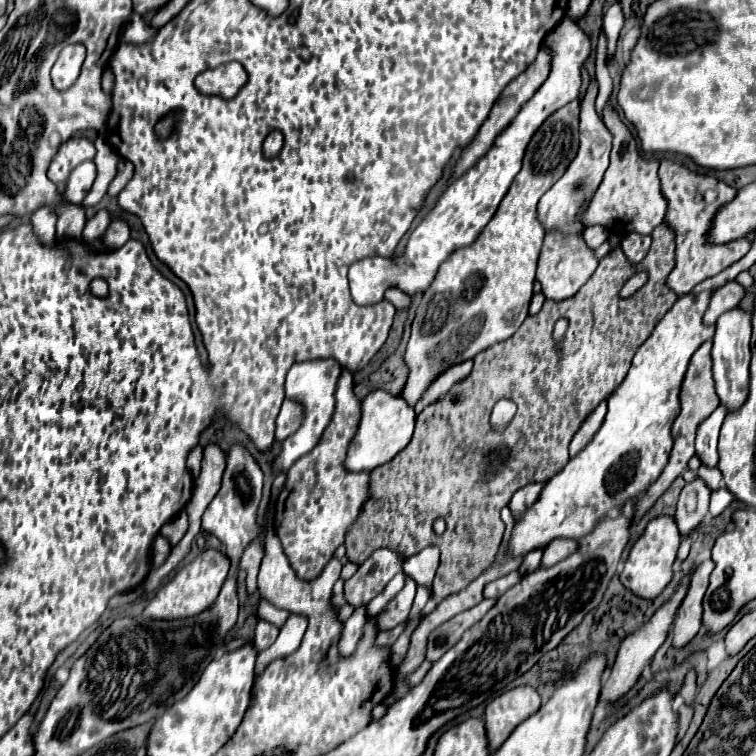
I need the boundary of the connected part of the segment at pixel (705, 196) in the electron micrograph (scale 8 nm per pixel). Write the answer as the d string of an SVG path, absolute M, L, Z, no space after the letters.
M662 161L660 165L660 181L662 181L662 193L668 199L668 213L666 213L666 223L676 231L676 269L668 277L668 287L676 295L686 295L690 293L700 281L710 279L730 267L732 263L740 261L752 247L748 239L738 239L730 241L724 245L710 243L708 229L712 225L712 217L716 211L732 201L736 197L736 189L722 183L720 179L712 175L698 175L688 171L686 167L680 167L672 161Z

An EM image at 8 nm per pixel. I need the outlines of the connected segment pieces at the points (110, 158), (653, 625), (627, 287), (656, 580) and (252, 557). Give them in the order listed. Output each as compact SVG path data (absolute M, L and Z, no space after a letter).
M101 136L96 139L94 145L96 145L96 149L98 149L98 153L96 153L96 157L94 157L94 163L96 163L96 167L98 167L98 177L96 177L96 181L94 181L94 185L92 185L92 189L90 189L90 193L88 193L88 195L84 197L84 201L80 203L80 207L84 207L84 209L94 207L94 205L104 197L104 193L106 193L110 181L112 181L114 175L116 175L116 163L118 163L116 151L114 151Z
M690 575L682 577L680 581L680 587L672 593L672 597L652 615L652 621L648 621L648 625L644 625L644 629L636 629L636 633L630 633L622 643L620 643L620 649L616 653L616 661L612 665L612 671L610 671L610 677L608 681L604 683L602 691L600 691L600 701L606 701L606 703L616 703L620 701L640 679L640 675L644 673L644 669L652 663L652 657L654 653L660 649L660 645L666 641L668 633L670 633L670 625L674 621L674 615L686 595L686 589L688 589L688 583L690 583Z
M640 271L640 273L634 273L624 285L622 285L622 289L620 289L620 297L622 299L626 299L626 297L630 297L632 293L636 293L644 283L646 283L646 279L648 279L648 273L644 273L644 271Z
M658 517L648 523L644 535L632 545L630 555L624 563L624 569L620 573L620 581L626 589L632 589L638 597L654 599L662 593L662 589L672 579L672 565L676 561L676 553L680 547L680 533L676 529L676 523L672 517Z
M252 541L244 555L242 555L242 569L246 569L248 577L246 577L246 587L248 587L248 593L254 593L256 591L256 575L258 575L258 569L260 569L260 563L262 563L262 557L264 557L264 545L262 541Z

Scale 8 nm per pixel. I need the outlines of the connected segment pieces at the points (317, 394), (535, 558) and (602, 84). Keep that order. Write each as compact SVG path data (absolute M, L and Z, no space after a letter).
M314 359L314 361L296 363L288 371L288 377L286 377L286 397L302 405L304 419L302 419L300 429L282 443L282 453L276 459L276 463L274 463L278 467L278 471L288 471L290 465L298 457L310 453L316 447L316 443L320 441L320 437L322 437L324 429L328 427L328 423L332 419L332 413L334 413L334 405L336 405L334 393L336 393L338 377L340 377L340 365L334 359Z
M545 547L538 548L535 551L528 553L523 558L523 562L519 567L519 572L521 575L531 573L540 567L544 548Z
M601 30L597 41L595 54L595 77L598 83L598 95L595 101L595 107L598 114L602 117L603 108L612 91L612 79L606 66L607 39Z

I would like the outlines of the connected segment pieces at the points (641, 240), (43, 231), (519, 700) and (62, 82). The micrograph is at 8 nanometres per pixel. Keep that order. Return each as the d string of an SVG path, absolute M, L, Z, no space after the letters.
M628 233L622 241L620 247L624 251L624 255L633 263L639 263L644 259L644 255L650 249L650 235L636 235L636 233Z
M40 207L30 217L32 227L34 227L34 233L40 237L40 241L52 243L56 239L56 219L58 219L58 215L54 213L52 207Z
M530 685L514 687L488 703L484 719L490 753L494 753L510 737L510 733L538 709L540 695Z
M81 43L64 47L58 55L58 61L52 67L52 85L54 89L68 89L80 75L82 64L86 57L86 48Z

